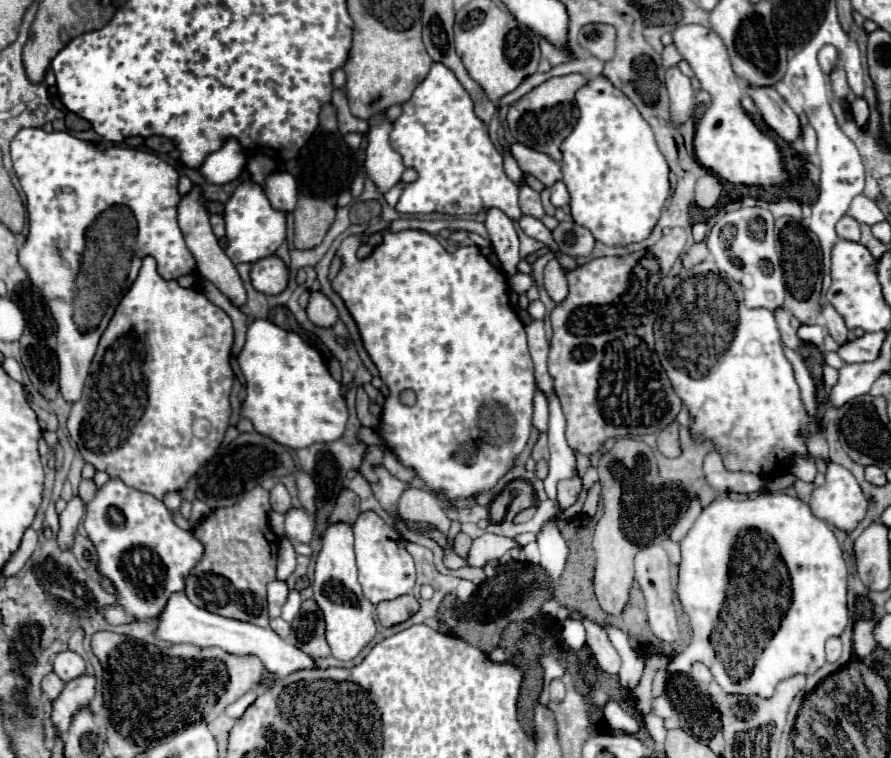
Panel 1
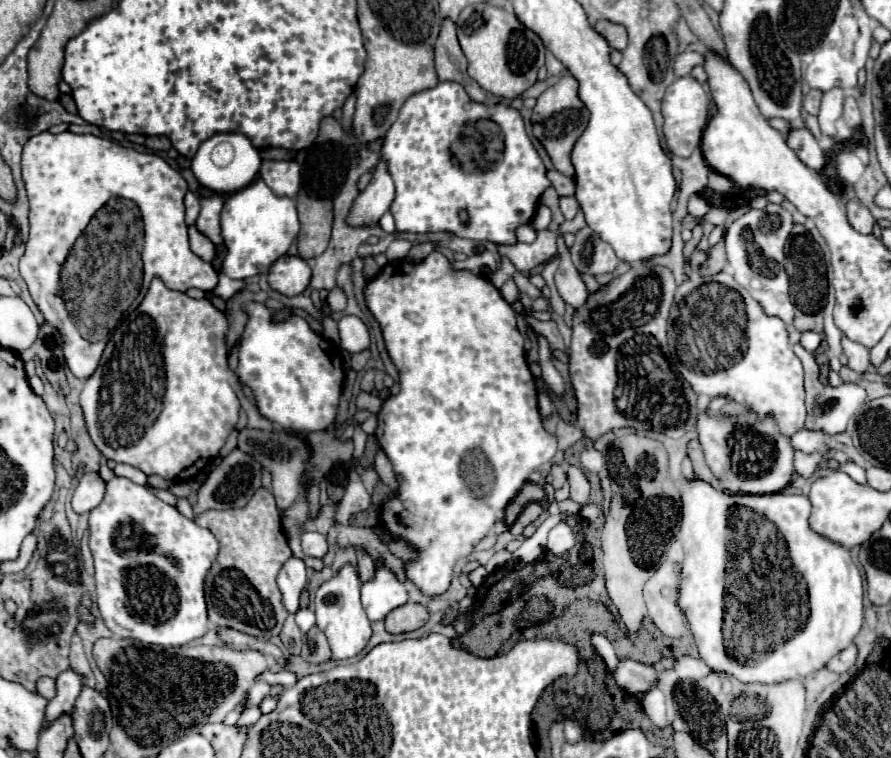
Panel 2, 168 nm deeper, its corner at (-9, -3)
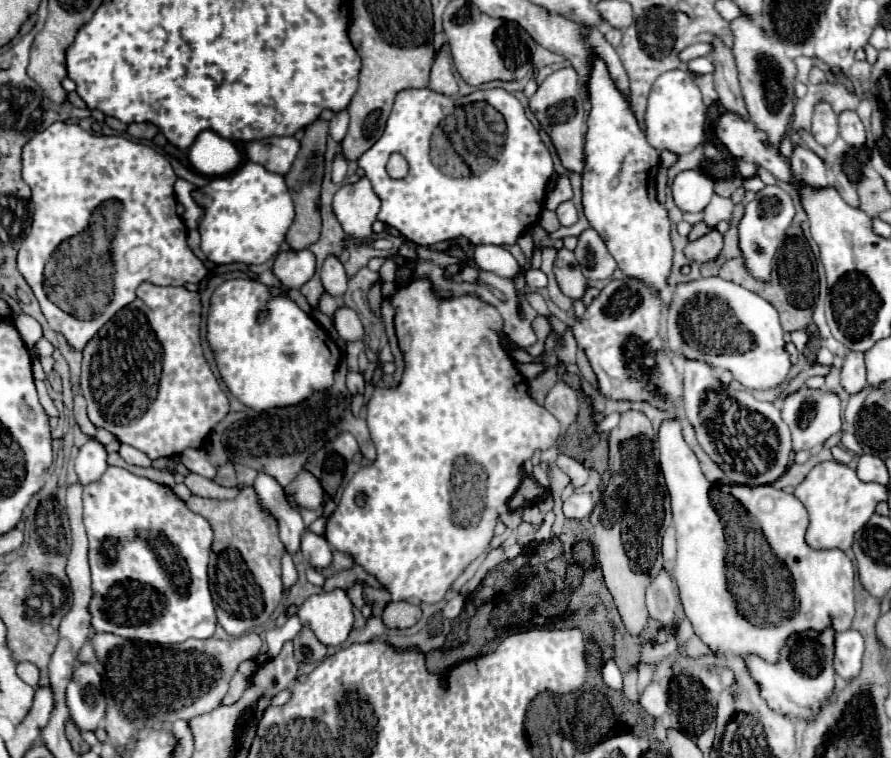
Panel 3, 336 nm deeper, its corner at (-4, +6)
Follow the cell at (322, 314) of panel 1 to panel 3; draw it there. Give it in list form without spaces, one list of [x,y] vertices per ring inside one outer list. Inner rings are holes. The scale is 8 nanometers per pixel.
[[[329,256],[321,268],[321,282],[325,292],[329,292],[335,298],[341,298],[343,292],[347,290],[347,274],[339,258]]]

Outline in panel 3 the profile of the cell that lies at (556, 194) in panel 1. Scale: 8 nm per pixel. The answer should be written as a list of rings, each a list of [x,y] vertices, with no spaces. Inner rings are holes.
[[[571,200],[559,204],[559,208],[557,208],[557,218],[559,218],[559,222],[561,222],[563,226],[571,226],[571,224],[577,222],[577,210],[575,210],[575,206],[573,206]]]

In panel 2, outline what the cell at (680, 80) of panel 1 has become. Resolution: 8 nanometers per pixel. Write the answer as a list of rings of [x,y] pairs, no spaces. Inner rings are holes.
[[[678,77],[664,93],[662,99],[662,115],[664,115],[664,145],[676,157],[690,157],[692,151],[700,145],[704,127],[708,123],[708,97],[704,87],[692,77]]]

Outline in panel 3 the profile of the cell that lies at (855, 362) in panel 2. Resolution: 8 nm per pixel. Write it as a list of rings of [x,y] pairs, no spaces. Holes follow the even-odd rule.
[[[849,350],[841,368],[841,384],[847,392],[855,394],[859,392],[867,380],[865,380],[865,362],[863,362],[863,352]]]

